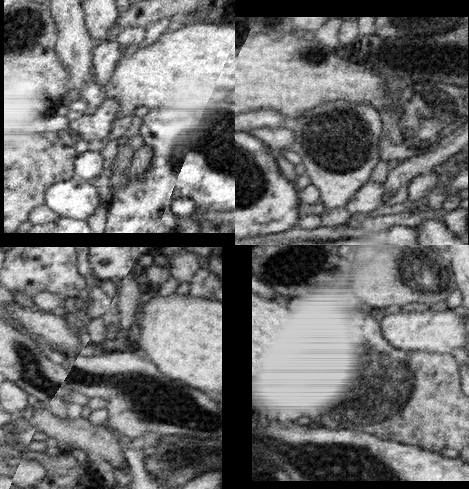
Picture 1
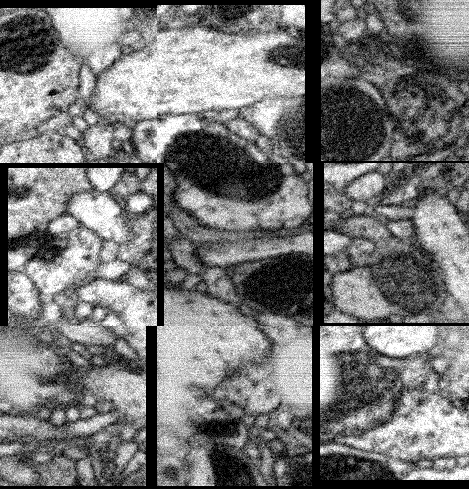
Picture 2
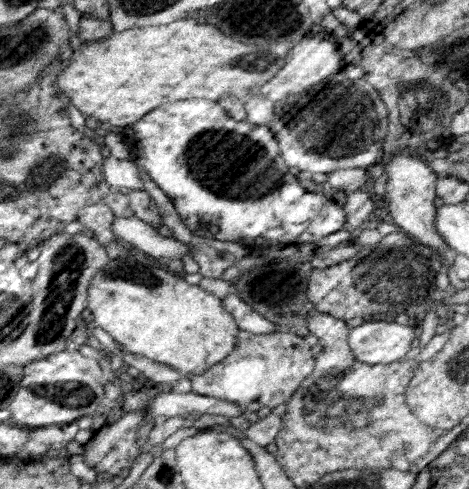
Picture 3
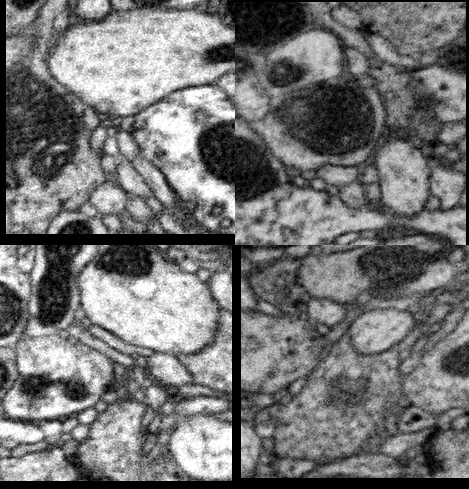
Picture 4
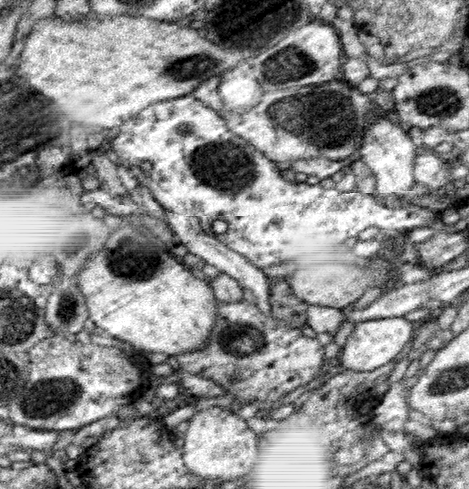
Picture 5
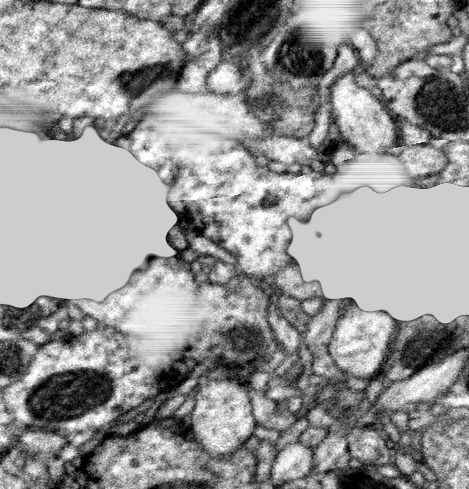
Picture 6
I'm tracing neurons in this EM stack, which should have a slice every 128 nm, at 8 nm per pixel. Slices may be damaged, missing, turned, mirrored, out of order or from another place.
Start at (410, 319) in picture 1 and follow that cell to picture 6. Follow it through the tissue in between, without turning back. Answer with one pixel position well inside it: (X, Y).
(362, 338)

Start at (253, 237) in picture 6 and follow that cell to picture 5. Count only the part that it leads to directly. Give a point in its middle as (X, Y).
(210, 176)

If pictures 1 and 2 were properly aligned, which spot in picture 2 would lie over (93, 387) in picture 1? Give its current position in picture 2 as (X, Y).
(90, 392)

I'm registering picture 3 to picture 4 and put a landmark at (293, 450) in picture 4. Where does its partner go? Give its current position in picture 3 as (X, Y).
(287, 462)

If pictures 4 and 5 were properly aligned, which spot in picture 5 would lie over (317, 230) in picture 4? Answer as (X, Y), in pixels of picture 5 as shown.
(329, 227)

